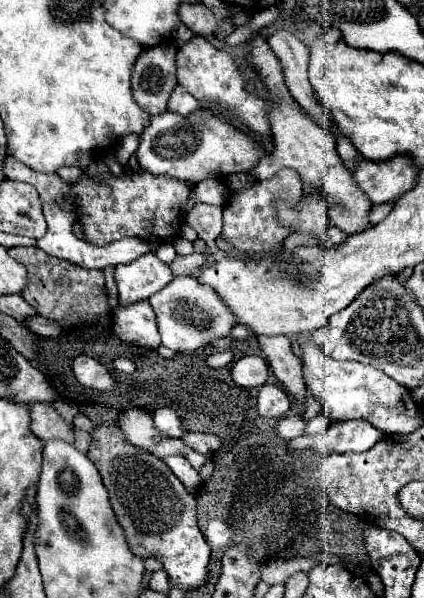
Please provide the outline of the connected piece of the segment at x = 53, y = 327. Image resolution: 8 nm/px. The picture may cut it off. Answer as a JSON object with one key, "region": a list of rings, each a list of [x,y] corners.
{"region":[[[42,315],[28,319],[28,321],[26,321],[26,327],[28,327],[30,331],[42,335],[42,337],[58,337],[58,335],[62,335],[62,327],[60,327],[56,321],[46,319],[46,317],[42,317]]]}

